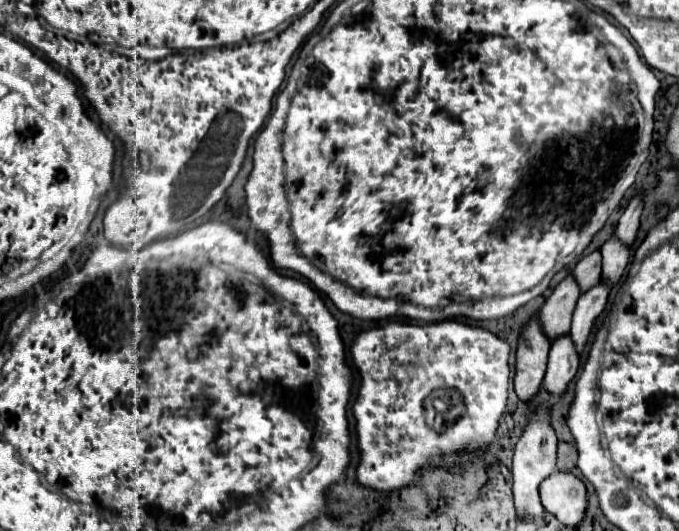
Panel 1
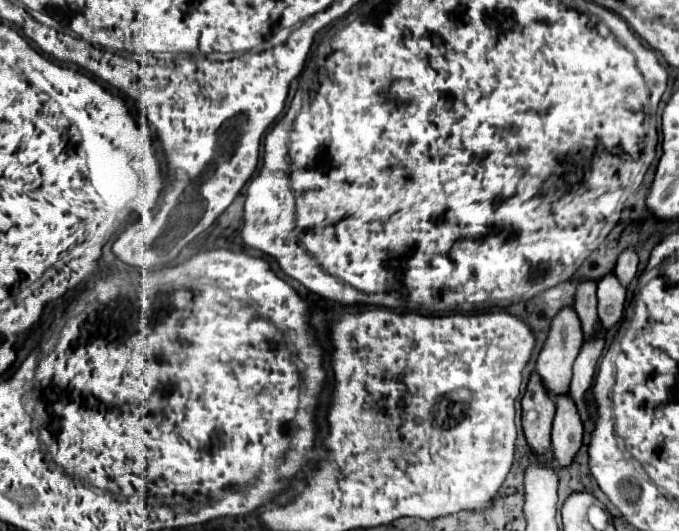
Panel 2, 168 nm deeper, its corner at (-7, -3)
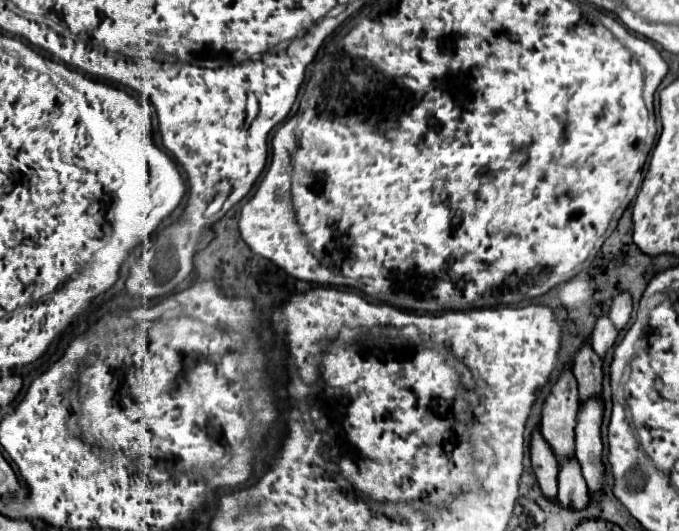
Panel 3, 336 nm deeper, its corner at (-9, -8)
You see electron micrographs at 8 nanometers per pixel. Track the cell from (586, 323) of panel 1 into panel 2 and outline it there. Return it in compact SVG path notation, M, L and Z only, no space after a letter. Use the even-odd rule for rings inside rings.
M604 331L596 335L596 339L582 345L582 351L574 363L574 377L570 383L570 397L574 397L574 403L578 407L578 415L582 421L590 417L590 409L586 405L586 393L592 387L594 373L596 373L596 361L604 347Z

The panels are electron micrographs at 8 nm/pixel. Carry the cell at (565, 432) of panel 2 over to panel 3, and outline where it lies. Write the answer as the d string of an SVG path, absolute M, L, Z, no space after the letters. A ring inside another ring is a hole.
M576 456L560 458L558 472L558 500L564 508L584 508L588 504L588 486Z

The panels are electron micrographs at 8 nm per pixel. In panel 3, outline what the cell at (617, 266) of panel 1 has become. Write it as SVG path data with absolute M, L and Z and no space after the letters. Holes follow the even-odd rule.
M608 314L600 316L596 320L596 324L594 324L594 330L592 330L592 346L594 346L596 354L604 358L606 352L608 352L608 348L616 342L616 338L618 338L618 330L612 324L610 316Z

